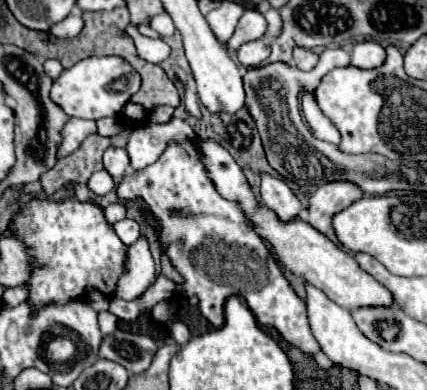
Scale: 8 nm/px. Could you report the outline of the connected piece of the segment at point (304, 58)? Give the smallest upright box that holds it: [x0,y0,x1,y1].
[292,47,318,71]

